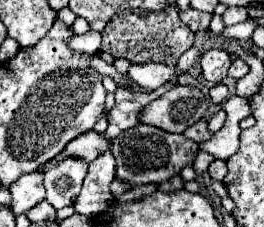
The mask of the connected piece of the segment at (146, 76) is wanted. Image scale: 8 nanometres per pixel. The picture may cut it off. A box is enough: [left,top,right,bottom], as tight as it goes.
[129,64,177,90]

